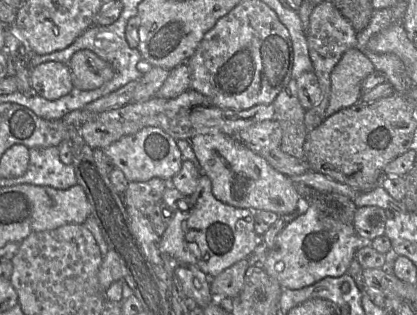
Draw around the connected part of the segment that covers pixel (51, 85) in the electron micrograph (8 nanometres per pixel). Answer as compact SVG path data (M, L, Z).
M54 61L32 68L30 82L36 93L47 100L57 100L74 88L69 66Z

